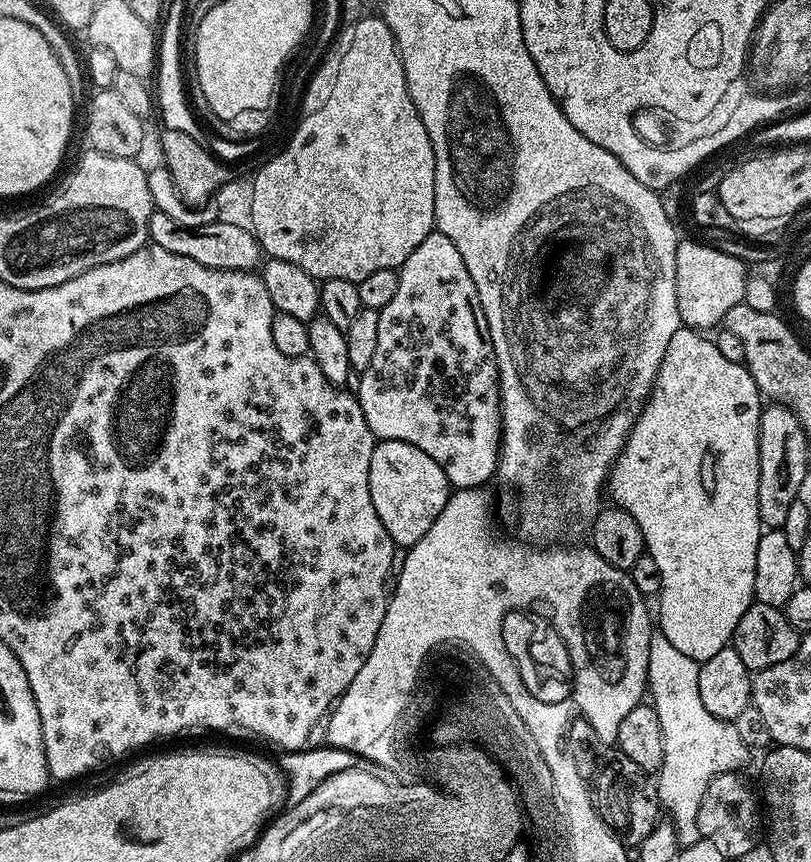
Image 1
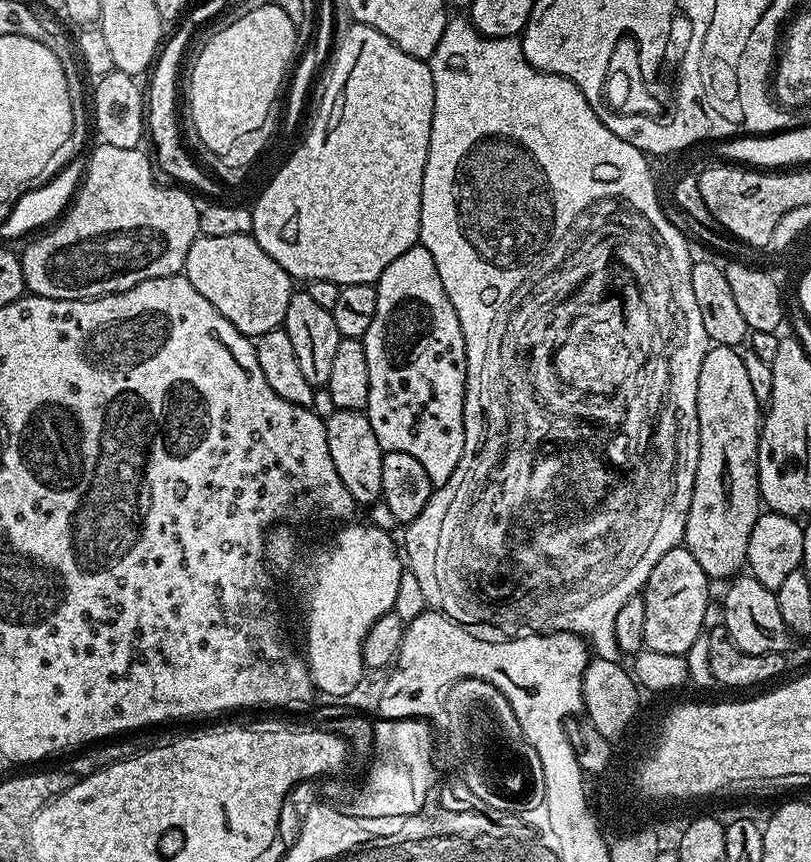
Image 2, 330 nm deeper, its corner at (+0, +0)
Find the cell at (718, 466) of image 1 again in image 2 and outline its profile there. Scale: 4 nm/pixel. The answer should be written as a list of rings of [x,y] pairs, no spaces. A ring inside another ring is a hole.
[[[709,347],[706,358],[702,358],[702,370],[698,370],[700,453],[683,543],[690,550],[690,554],[698,558],[698,566],[702,566],[710,578],[716,576],[732,578],[737,575],[738,570],[745,567],[750,534],[754,530],[754,522],[762,511],[760,483],[756,473],[756,451],[760,445],[761,427],[762,405],[754,398],[750,378],[746,375],[743,355],[736,348]]]

